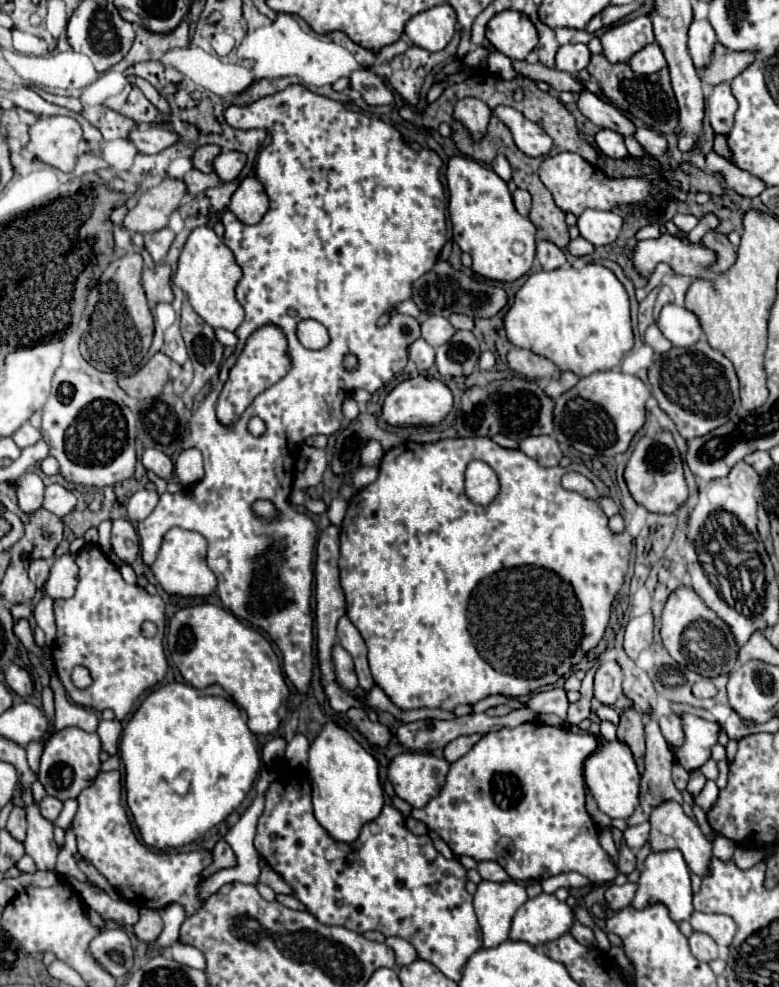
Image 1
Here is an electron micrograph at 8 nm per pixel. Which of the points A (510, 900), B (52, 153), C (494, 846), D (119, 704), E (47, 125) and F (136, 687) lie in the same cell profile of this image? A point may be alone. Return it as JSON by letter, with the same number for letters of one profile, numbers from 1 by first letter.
{"A":1,"B":2,"C":3,"D":4,"E":2,"F":4}

